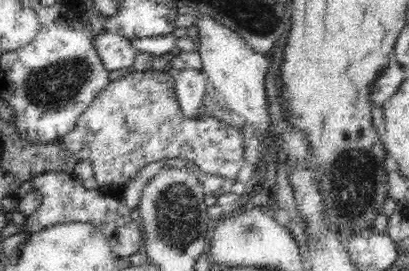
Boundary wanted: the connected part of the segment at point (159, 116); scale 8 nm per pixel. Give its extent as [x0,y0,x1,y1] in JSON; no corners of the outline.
[58,69,245,196]

